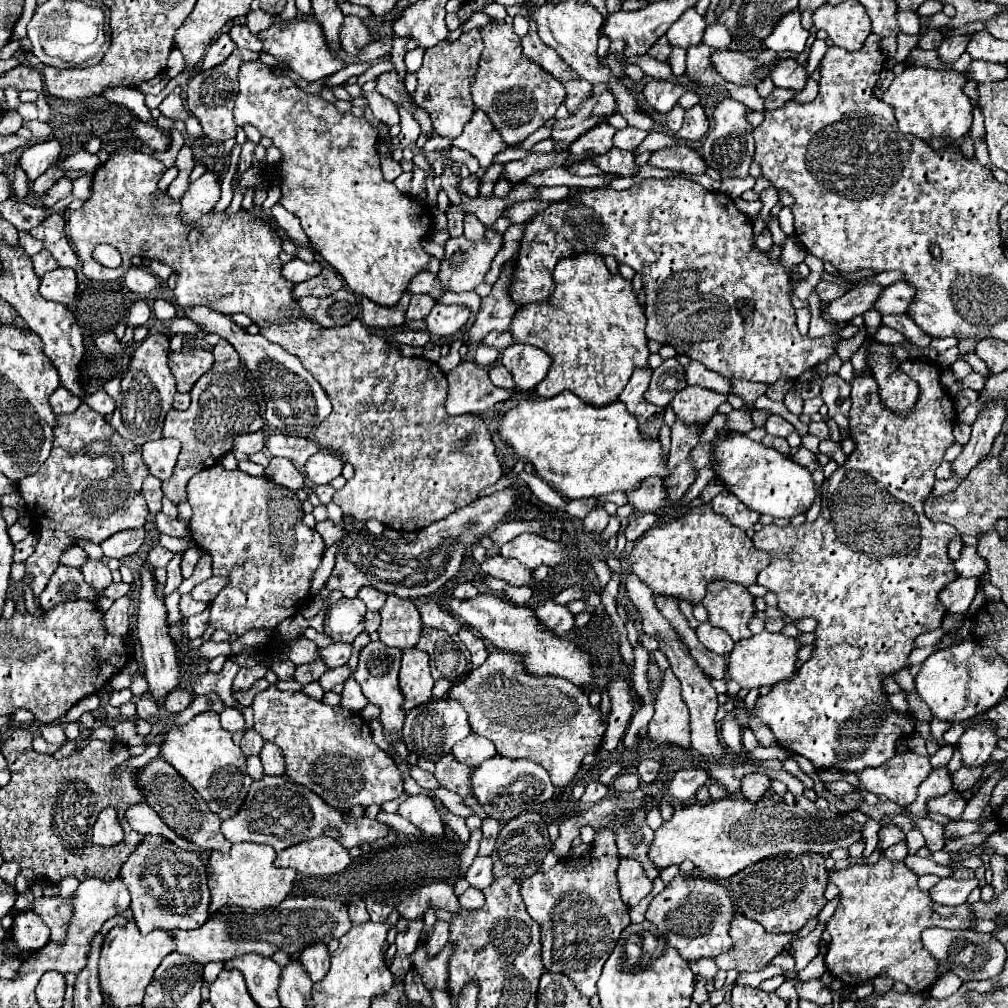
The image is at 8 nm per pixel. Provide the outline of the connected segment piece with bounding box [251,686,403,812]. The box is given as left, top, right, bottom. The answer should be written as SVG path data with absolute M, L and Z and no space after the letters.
M275 686L257 694L251 707L255 710L253 730L283 750L287 776L319 794L339 812L351 812L353 806L383 804L403 794L403 778L395 762L373 742L369 724L355 712L327 706L303 692L281 692Z

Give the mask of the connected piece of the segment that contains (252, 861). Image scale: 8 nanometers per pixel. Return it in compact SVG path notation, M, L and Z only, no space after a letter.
M239 842L233 844L231 852L211 852L209 858L209 888L211 888L211 908L215 914L223 906L239 906L239 908L273 908L279 906L293 890L297 872L291 868L275 868L275 850L261 844Z

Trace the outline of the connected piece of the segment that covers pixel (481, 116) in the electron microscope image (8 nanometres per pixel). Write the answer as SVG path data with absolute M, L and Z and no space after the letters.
M477 110L473 114L473 120L469 120L463 134L457 140L453 140L451 144L465 150L465 152L469 152L471 156L475 156L479 160L481 168L493 166L495 156L509 148L501 140L499 132L493 128L489 118L485 116L485 112L481 112L481 110Z

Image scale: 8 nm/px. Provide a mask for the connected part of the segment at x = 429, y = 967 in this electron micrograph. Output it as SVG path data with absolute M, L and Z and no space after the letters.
M447 944L443 948L441 954L437 954L435 958L427 958L427 948L425 946L419 946L415 950L415 954L411 954L411 964L415 970L419 970L425 986L431 990L431 988L441 988L445 990L445 984L447 984L447 964L449 964L449 956L451 956L453 948L451 944Z

